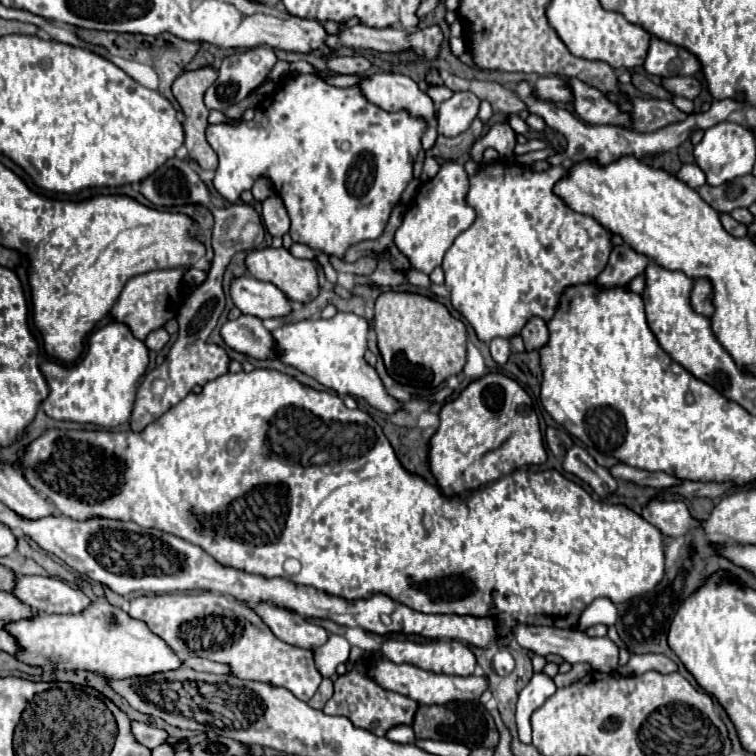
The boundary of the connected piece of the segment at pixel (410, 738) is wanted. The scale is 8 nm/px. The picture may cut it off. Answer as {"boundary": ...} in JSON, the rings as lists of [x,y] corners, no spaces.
{"boundary":[[[399,725],[399,727],[393,727],[391,731],[387,731],[387,739],[393,743],[413,743],[415,735],[409,725]]]}

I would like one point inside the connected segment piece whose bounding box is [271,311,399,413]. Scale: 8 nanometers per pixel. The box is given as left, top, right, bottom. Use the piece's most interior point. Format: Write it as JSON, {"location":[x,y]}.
{"location":[331,351]}

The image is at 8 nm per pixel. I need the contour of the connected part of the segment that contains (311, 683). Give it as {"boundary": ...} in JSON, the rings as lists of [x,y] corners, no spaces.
{"boundary":[[[165,593],[141,595],[131,599],[129,617],[141,619],[159,635],[179,657],[205,657],[217,663],[227,663],[239,679],[271,683],[289,689],[297,699],[309,701],[321,683],[321,675],[313,663],[313,651],[293,647],[279,641],[269,627],[247,605],[219,593]]]}

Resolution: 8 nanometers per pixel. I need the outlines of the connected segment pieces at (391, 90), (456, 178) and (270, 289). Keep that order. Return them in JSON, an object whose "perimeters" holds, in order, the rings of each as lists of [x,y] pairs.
{"perimeters":[[[[379,71],[361,79],[357,87],[369,103],[385,111],[407,109],[409,113],[425,117],[427,121],[433,119],[435,103],[417,87],[417,83],[411,77]]],[[[445,163],[437,177],[421,185],[411,207],[405,211],[399,229],[395,231],[395,247],[411,261],[411,267],[429,275],[441,265],[445,251],[451,247],[455,237],[475,221],[475,211],[465,203],[469,179],[463,165]]],[[[247,275],[231,279],[229,297],[241,313],[259,319],[285,317],[291,311],[287,297],[273,283],[265,283]]]]}

